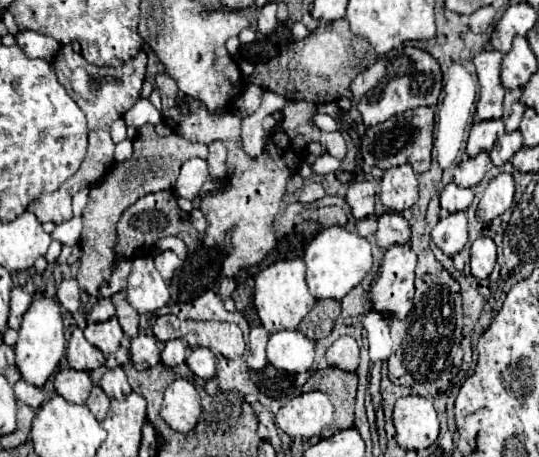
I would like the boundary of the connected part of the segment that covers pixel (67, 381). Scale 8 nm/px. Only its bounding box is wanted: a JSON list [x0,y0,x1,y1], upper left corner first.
[55,369,93,403]

